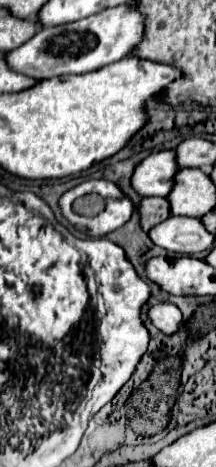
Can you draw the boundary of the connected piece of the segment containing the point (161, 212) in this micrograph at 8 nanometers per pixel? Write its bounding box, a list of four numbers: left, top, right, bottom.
[140,197,172,231]

